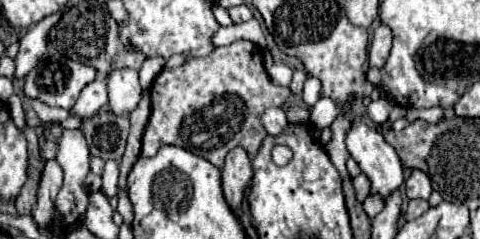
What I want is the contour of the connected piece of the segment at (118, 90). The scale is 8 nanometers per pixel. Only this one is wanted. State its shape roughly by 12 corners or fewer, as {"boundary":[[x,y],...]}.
{"boundary":[[115,69],[107,77],[115,115],[133,111],[141,99],[139,73]]}

